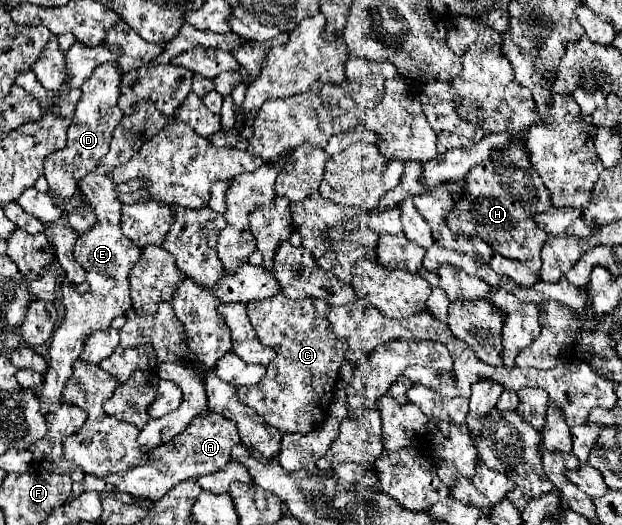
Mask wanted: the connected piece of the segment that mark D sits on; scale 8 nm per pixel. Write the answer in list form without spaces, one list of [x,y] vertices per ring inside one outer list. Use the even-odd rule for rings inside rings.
[[[115,62],[99,64],[93,74],[83,82],[81,86],[81,98],[75,106],[73,120],[67,128],[67,146],[45,162],[45,178],[49,182],[49,188],[57,198],[71,198],[71,192],[75,192],[77,180],[81,180],[85,174],[93,172],[99,164],[99,160],[109,152],[109,142],[115,126],[123,118],[123,112],[117,106],[117,86],[121,82],[121,70]]]

